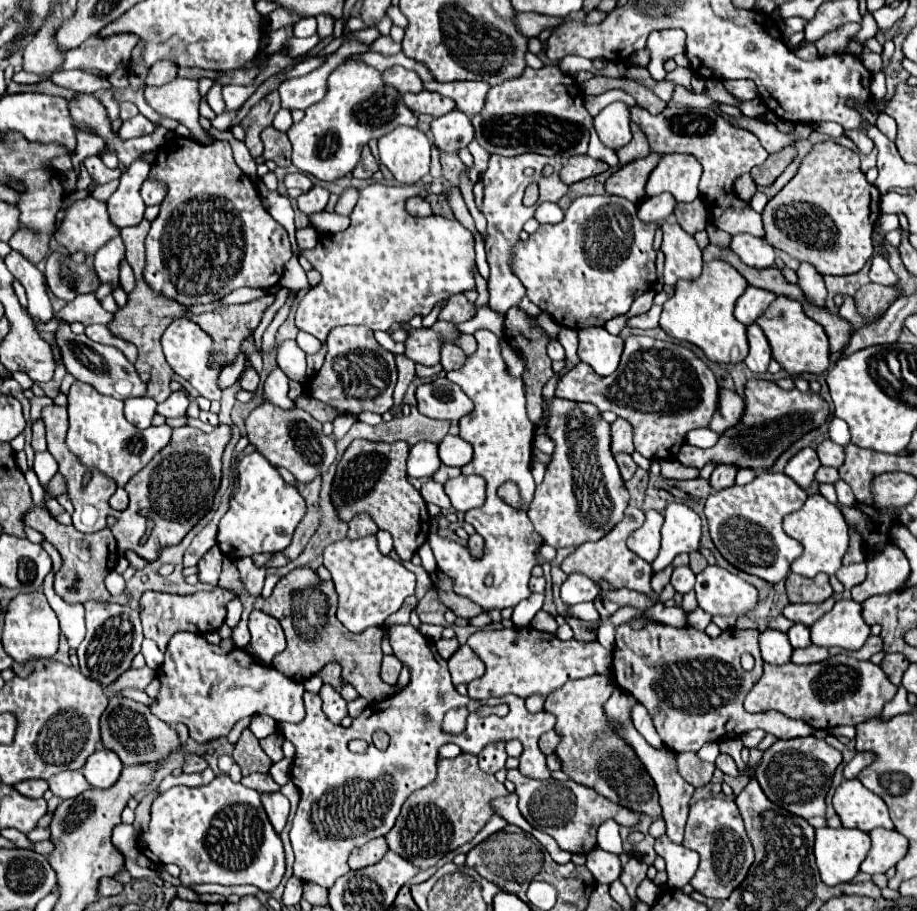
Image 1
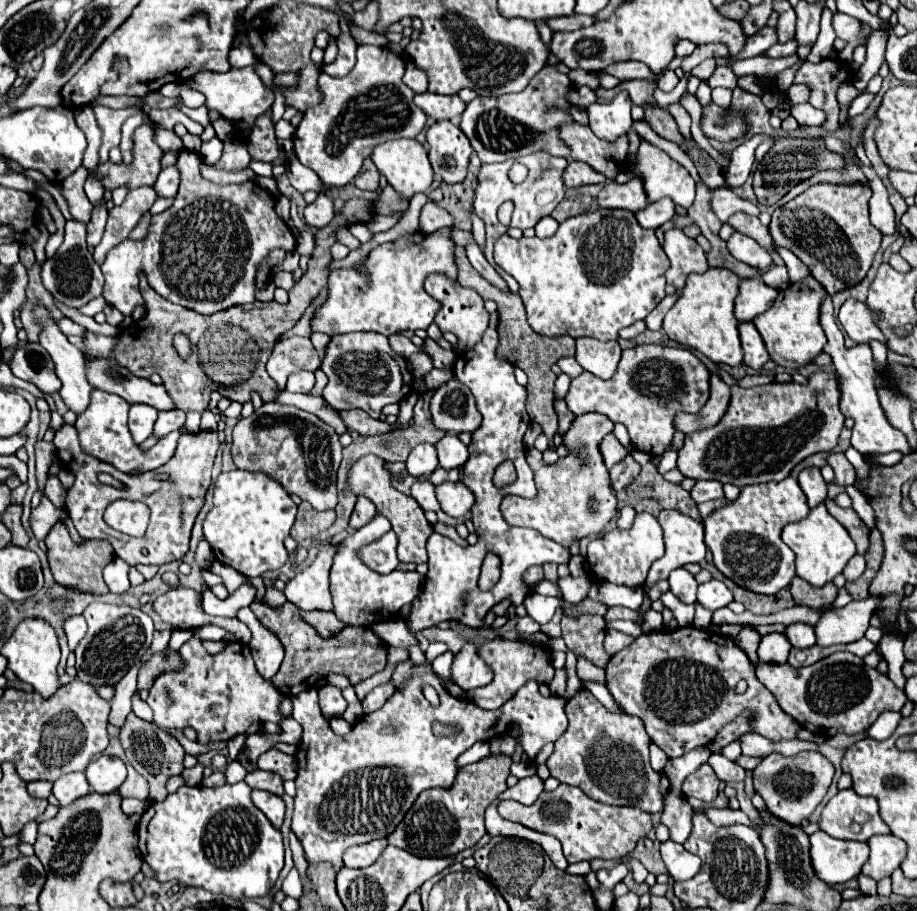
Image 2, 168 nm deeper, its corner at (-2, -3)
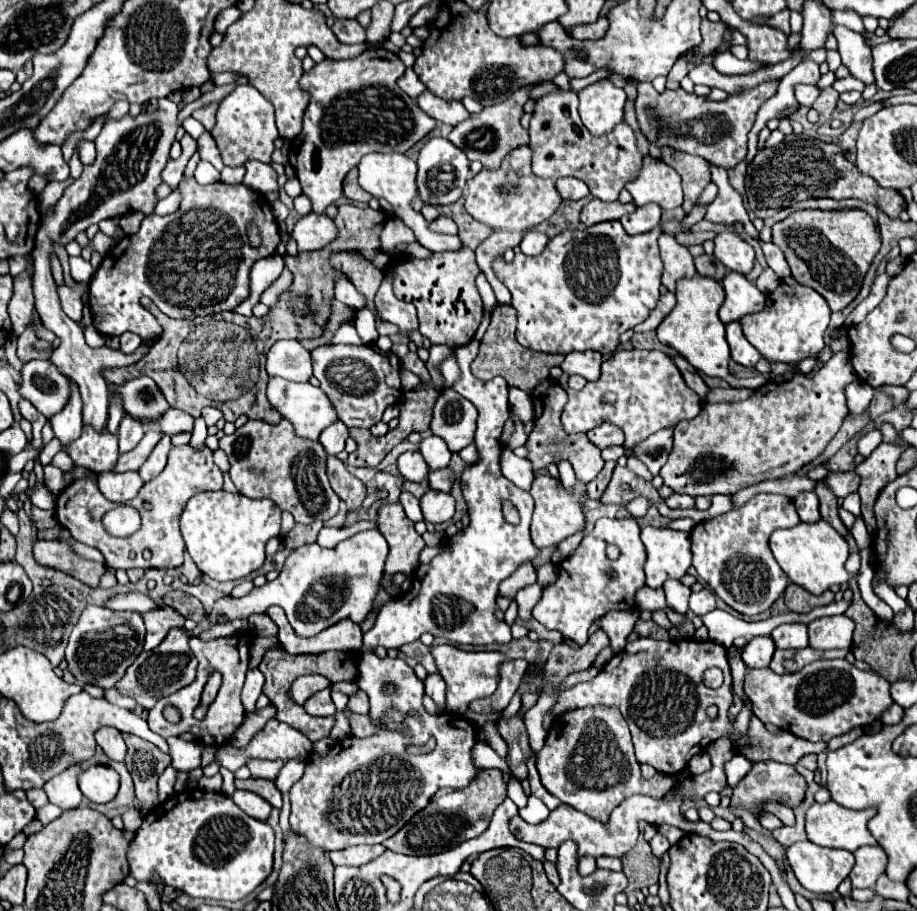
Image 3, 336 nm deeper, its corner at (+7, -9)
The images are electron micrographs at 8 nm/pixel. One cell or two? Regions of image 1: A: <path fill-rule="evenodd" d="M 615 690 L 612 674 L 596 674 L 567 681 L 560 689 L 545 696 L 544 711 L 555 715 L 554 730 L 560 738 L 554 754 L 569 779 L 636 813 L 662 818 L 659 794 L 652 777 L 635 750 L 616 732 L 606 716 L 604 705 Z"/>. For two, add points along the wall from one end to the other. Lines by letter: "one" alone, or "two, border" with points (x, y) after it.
A: one

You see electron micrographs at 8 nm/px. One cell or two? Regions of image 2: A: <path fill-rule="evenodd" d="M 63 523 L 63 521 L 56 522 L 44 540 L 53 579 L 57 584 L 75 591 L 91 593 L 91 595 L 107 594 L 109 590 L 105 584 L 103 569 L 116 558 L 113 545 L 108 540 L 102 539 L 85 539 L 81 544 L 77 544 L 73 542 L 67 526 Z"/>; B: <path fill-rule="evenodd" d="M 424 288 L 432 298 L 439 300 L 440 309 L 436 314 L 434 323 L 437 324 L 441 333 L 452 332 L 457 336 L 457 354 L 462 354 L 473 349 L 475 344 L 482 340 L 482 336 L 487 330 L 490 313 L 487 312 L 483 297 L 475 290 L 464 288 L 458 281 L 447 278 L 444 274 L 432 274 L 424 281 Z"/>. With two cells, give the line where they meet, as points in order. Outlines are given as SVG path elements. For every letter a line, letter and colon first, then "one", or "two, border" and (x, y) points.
A: one
B: one

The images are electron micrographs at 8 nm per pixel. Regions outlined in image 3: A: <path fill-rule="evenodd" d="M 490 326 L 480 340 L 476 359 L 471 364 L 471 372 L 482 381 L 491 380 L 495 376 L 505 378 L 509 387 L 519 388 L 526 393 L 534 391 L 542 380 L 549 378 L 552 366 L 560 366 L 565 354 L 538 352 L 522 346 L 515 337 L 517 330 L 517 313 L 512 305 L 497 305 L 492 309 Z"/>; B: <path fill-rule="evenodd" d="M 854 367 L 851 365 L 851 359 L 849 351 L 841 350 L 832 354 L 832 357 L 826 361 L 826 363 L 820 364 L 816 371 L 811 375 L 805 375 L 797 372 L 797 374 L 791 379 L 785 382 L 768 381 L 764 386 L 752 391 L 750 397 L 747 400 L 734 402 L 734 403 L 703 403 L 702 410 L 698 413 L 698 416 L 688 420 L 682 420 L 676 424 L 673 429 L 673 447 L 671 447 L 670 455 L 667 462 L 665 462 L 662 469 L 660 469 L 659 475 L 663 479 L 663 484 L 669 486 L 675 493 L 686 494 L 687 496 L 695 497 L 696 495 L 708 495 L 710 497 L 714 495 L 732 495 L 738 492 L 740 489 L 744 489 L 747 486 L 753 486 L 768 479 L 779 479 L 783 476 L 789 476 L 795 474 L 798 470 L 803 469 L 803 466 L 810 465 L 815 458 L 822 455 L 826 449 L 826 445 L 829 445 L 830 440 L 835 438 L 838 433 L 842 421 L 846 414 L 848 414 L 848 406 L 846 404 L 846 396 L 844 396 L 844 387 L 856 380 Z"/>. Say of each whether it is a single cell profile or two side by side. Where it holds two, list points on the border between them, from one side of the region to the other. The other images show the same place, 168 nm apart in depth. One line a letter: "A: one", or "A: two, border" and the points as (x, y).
A: one
B: one

